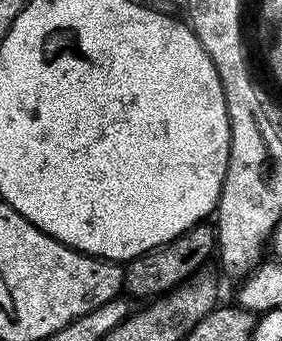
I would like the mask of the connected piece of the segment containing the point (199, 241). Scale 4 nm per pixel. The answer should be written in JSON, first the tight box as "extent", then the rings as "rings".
{"extent":[124,224,216,300],"rings":[[[208,224],[191,226],[174,240],[170,240],[150,252],[146,252],[142,256],[130,259],[124,266],[124,290],[133,299],[135,299],[134,297],[144,298],[143,300],[163,298],[164,295],[175,290],[176,287],[183,286],[192,275],[201,273],[203,266],[200,265],[211,254],[213,257],[216,253],[215,229]]]}

